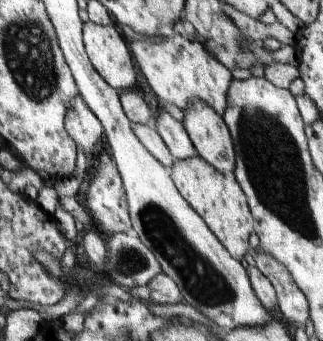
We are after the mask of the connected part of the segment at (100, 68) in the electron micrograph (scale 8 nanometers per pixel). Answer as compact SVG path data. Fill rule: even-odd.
M88 20L82 30L82 40L94 70L97 70L114 90L126 90L134 86L136 70L132 54L114 24L97 25Z

